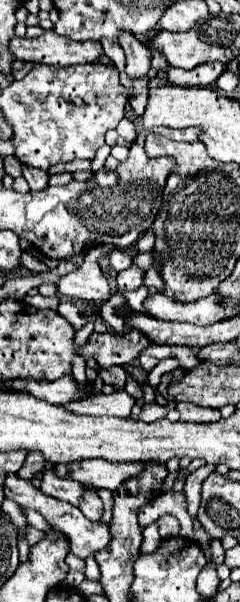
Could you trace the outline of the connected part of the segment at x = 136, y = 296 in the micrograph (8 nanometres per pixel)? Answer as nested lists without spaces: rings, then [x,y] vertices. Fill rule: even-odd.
[[[142,285],[139,289],[135,291],[125,291],[119,288],[118,286],[116,289],[126,298],[130,309],[148,315],[148,312],[144,309],[142,305],[145,298],[148,296],[147,287]]]

